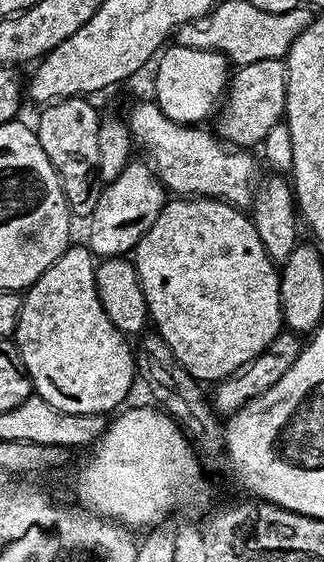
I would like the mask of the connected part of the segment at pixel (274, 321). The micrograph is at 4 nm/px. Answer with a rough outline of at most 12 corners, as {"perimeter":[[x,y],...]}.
{"perimeter":[[169,199],[134,263],[155,331],[198,381],[282,331],[251,215]]}

